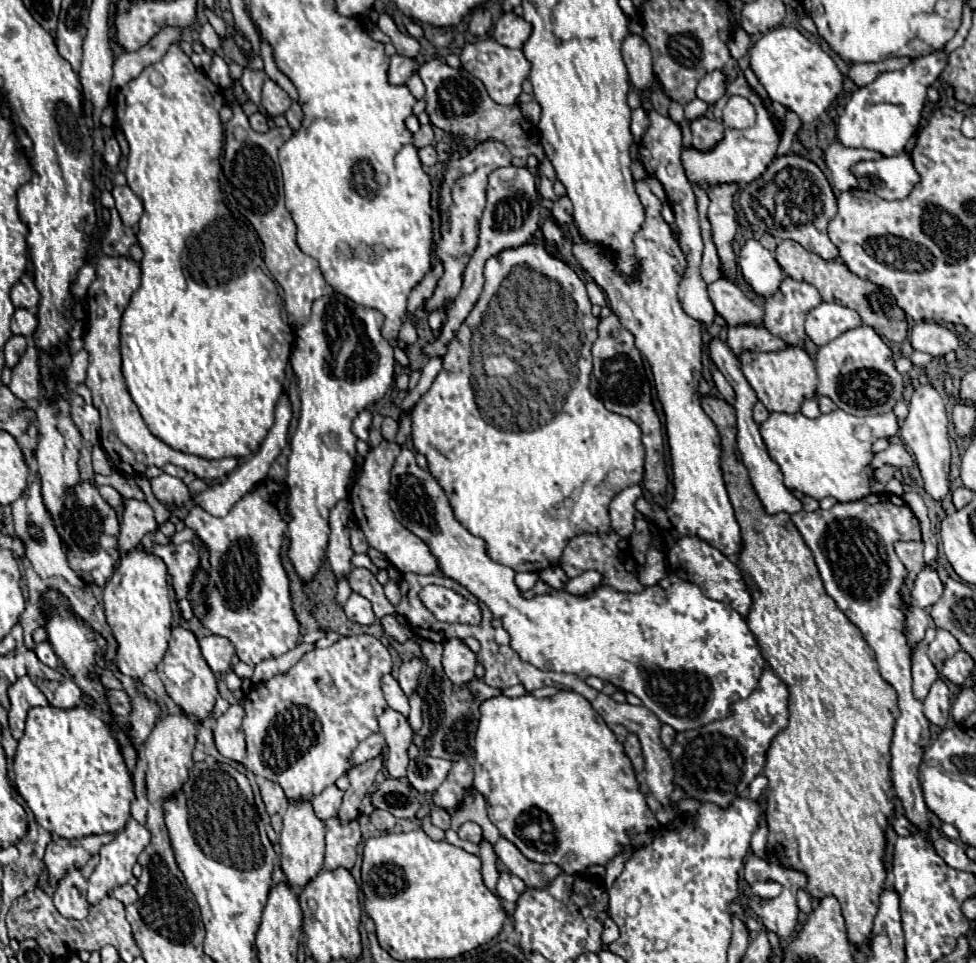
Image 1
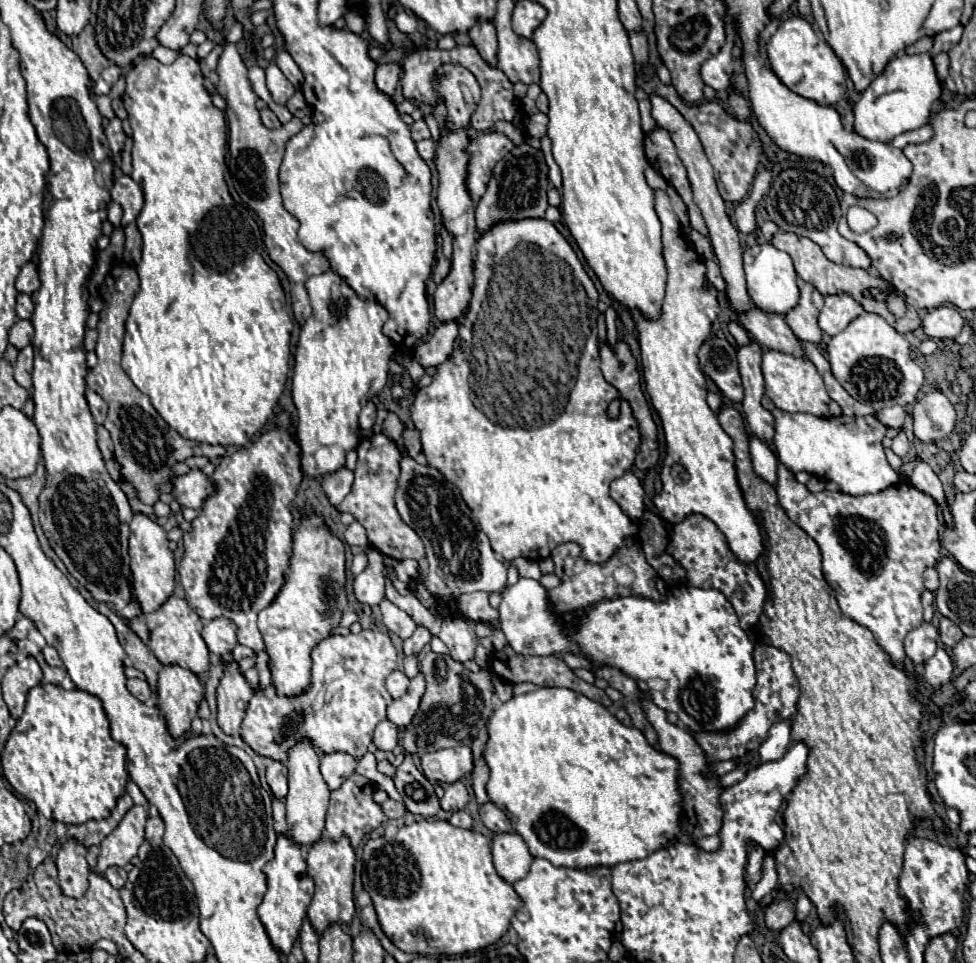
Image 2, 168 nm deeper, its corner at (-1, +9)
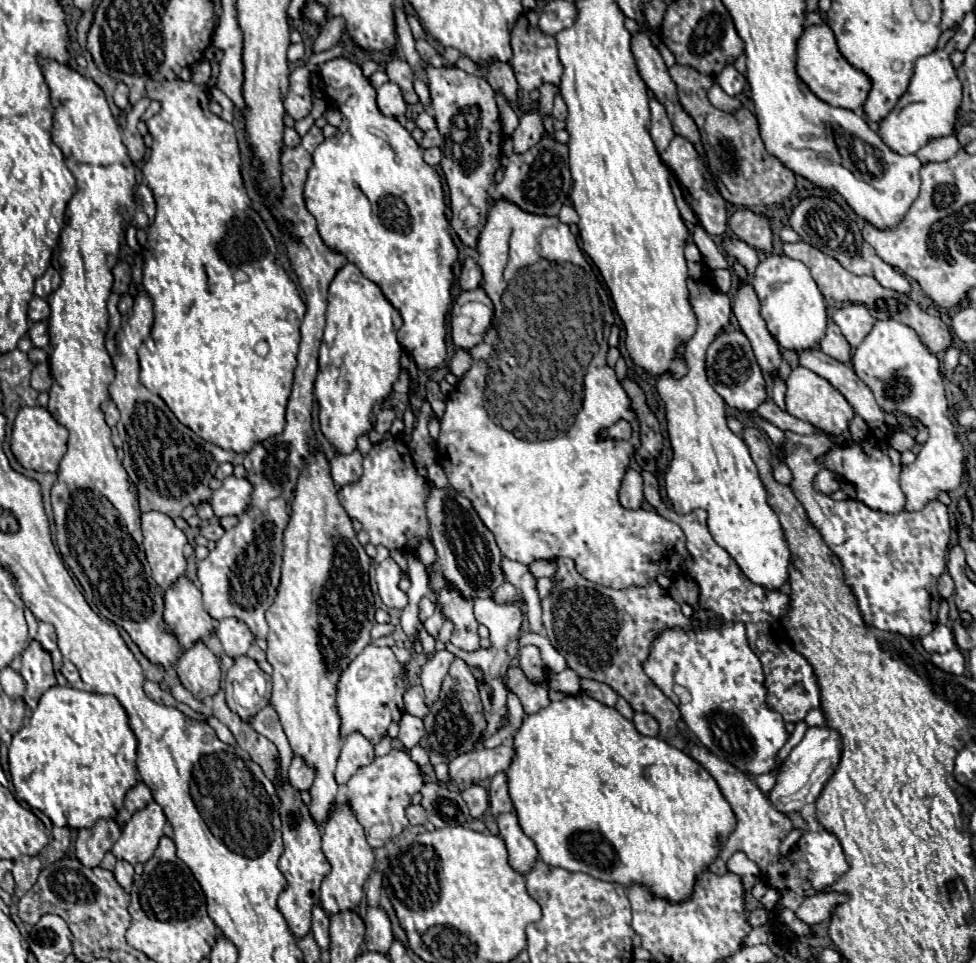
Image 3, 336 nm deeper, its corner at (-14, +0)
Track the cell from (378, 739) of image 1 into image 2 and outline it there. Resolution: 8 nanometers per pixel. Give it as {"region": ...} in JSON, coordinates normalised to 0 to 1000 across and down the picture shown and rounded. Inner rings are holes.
{"region":[[[392,748],[390,752],[386,752],[384,756],[384,762],[382,762],[382,771],[386,773],[386,777],[399,781],[399,779],[405,779],[407,773],[409,773],[409,756],[399,750],[399,748]]]}

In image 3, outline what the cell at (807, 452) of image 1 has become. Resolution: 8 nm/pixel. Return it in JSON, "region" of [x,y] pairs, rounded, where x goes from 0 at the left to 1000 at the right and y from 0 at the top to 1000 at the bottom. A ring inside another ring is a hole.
{"region":[[[893,454],[883,460],[871,462],[855,462],[844,472],[838,475],[844,487],[859,493],[863,499],[873,502],[879,512],[879,520],[889,524],[891,529],[900,529],[906,533],[920,533],[928,524],[928,514],[922,508],[922,485],[912,479],[912,475],[902,466],[902,456]]]}

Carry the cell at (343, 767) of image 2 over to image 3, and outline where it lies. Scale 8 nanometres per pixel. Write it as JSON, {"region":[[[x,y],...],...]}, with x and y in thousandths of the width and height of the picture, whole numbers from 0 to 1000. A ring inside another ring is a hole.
{"region":[[[359,763],[348,780],[346,799],[344,799],[344,813],[352,815],[369,796],[375,796],[383,790],[383,776],[371,763]]]}

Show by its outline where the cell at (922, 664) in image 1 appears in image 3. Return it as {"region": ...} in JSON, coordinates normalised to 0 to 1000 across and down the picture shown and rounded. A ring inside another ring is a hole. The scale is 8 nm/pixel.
{"region":[[[959,649],[953,659],[945,661],[945,672],[951,678],[969,678],[969,676],[977,674],[980,668],[977,668],[975,655],[969,649]]]}

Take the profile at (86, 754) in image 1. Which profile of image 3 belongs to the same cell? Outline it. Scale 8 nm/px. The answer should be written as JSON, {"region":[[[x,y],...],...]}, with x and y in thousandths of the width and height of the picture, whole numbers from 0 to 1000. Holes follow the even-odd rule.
{"region":[[[51,713],[39,728],[29,753],[25,753],[10,772],[12,813],[16,826],[31,838],[41,840],[59,859],[92,861],[102,850],[117,850],[127,836],[129,823],[141,813],[139,765],[131,753],[127,734],[115,722],[98,722],[74,713]]]}

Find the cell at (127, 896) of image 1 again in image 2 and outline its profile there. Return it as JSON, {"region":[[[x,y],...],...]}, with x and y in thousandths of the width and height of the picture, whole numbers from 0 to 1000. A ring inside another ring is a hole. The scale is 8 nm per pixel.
{"region":[[[112,899],[108,903],[108,912],[114,916],[114,920],[118,920],[122,924],[130,914],[130,906],[126,901],[122,901],[122,899]]]}

